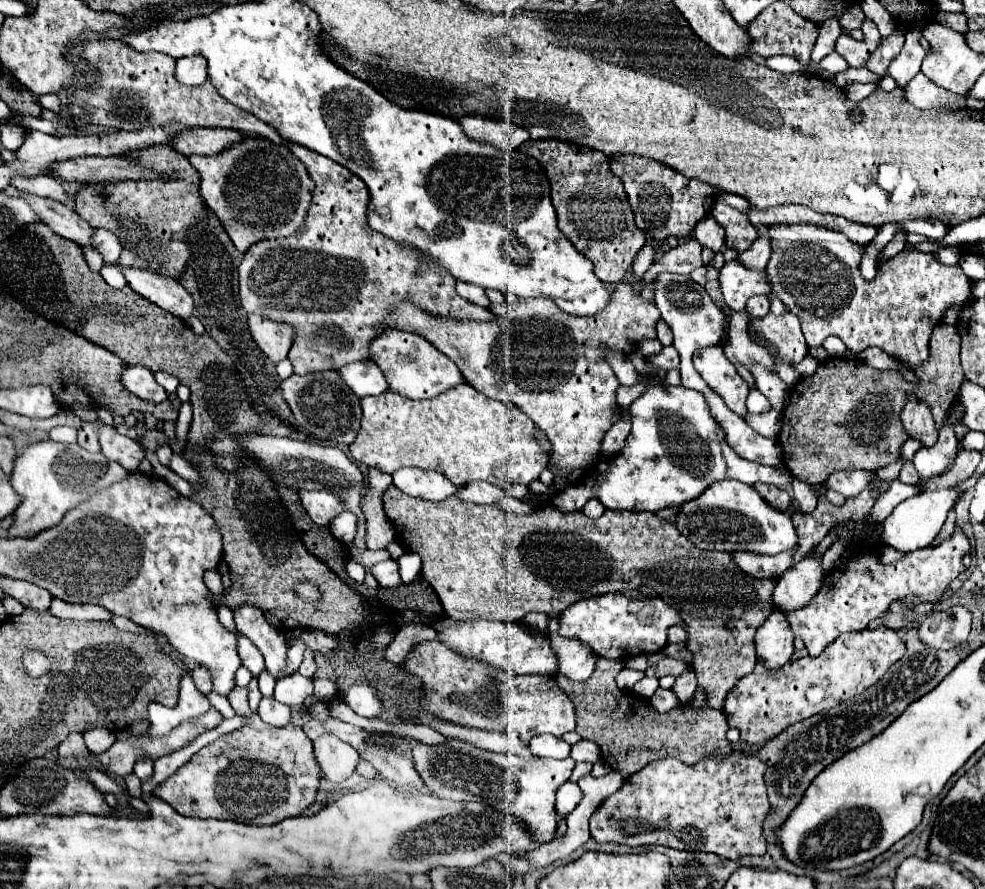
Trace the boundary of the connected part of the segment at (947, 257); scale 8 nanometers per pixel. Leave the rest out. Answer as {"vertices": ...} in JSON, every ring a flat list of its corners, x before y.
{"vertices":[[941,248,941,250,937,250,937,258,941,260,941,262,945,262,945,264,957,264,957,260,959,260,959,248]]}

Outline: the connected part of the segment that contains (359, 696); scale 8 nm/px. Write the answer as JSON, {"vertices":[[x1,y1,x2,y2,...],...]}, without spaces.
{"vertices":[[351,684,341,688,343,702,349,704,359,716,376,718,381,714,383,704,371,684]]}

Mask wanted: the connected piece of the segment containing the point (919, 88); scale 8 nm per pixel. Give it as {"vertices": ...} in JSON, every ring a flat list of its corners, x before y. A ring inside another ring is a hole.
{"vertices":[[919,72,915,78,909,80,909,84,903,88,905,100,919,108,919,110,963,110,967,108,967,96,953,94,935,82,931,82,923,72]]}

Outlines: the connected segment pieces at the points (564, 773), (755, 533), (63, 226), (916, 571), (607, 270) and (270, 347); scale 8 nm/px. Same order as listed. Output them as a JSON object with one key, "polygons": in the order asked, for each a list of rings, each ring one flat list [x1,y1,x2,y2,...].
{"polygons":[[[447,738,443,744,437,746,419,742,413,748,413,760,415,770,423,778,427,790,437,798,469,802,471,796,479,796,479,802,487,806,517,814,517,818,521,818,529,826,533,840,537,842,553,840,557,824,555,792,571,776,571,770,575,766,573,758,537,758,533,762,525,762,517,756,479,750,471,742,457,738]],[[719,480,711,484,701,496,681,504,675,526,689,542,701,550,751,550,759,554,779,554,797,546,799,542,791,518,779,510,773,510,753,490,753,486,739,480]],[[9,186,5,190,5,194,9,196,17,196,17,198,23,198,29,206,33,206,35,214,47,224,51,226,55,232,59,232,59,236,63,238,69,238,73,242,77,242,79,246,87,246,87,248,93,248,93,228,81,220,73,210,69,210,67,206,59,204,59,202,53,202,49,198,41,198,41,196,35,196,35,194,25,194,21,190,17,190,15,186]],[[955,524,953,536,941,544,909,552,893,564,883,564,875,546,857,546,847,562,841,562,837,570,825,576,823,588,803,608,783,614,791,632,803,638,809,656,819,656,837,636,863,630,871,620,887,614,893,602,903,602,905,608,915,608,921,602,939,602,951,580,965,572,963,556,969,552,969,538,959,524]],[[557,140,523,144,519,150,533,156,545,170,551,184,551,200,557,212,559,230,583,256,593,262,595,276,601,282,619,282,631,268,635,254,641,250,647,238,633,220,633,210,623,190,623,182,621,178,613,176,609,158,597,150,583,146,579,148]],[[257,314,249,316,249,330,257,346,277,364,287,358,287,352,295,340,293,326,275,322]]]}

